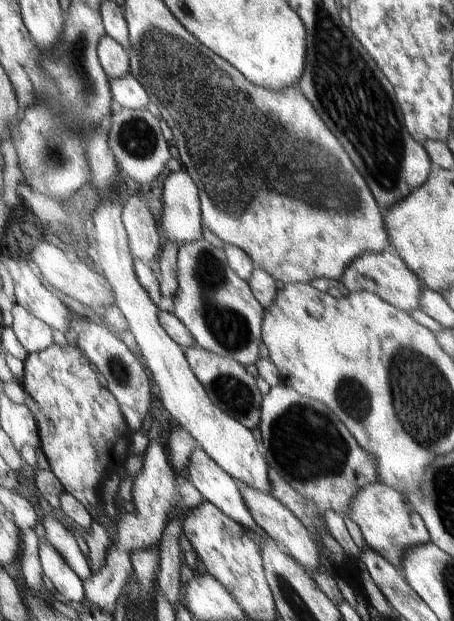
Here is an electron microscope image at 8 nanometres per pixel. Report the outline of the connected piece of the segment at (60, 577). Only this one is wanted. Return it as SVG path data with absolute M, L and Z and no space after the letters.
M42 535L38 543L38 557L42 571L52 581L54 589L66 599L80 603L84 599L82 580Z

